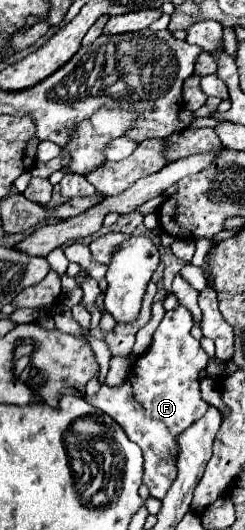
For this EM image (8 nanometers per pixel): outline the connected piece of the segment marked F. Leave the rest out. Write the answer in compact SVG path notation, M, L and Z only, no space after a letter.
M177 306L175 310L165 312L161 324L157 326L157 330L153 334L153 346L137 358L136 363L138 364L133 366L133 372L127 378L127 382L119 388L101 386L95 396L85 396L91 406L109 414L125 430L129 440L133 440L135 444L141 446L143 458L145 458L143 484L149 488L149 494L153 498L159 498L159 500L165 498L165 494L167 494L167 490L173 484L175 474L177 474L177 468L175 468L175 456L177 456L175 434L185 430L195 420L199 420L207 412L207 406L209 406L207 402L203 402L201 392L199 392L199 372L207 366L209 356L199 346L199 340L195 340L191 336L191 326L193 326L193 318L191 318L191 312L185 306Z

